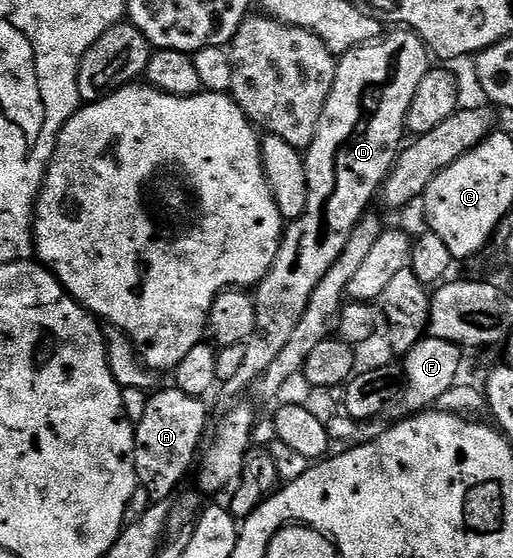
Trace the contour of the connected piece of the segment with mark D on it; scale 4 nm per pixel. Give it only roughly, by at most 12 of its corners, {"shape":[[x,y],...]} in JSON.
{"shape":[[394,29],[337,60],[308,205],[253,292],[243,398],[390,176],[432,56]]}

